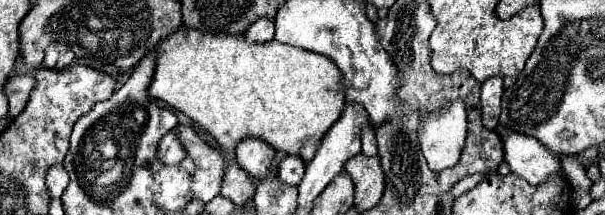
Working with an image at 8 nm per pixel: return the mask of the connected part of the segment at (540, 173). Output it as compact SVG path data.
M509 130L503 140L503 146L505 146L505 162L511 166L511 172L525 178L529 184L539 186L539 184L547 182L549 178L557 176L559 158L555 154L551 154L545 146L541 146L537 140L533 140L531 136L521 136L521 134Z

